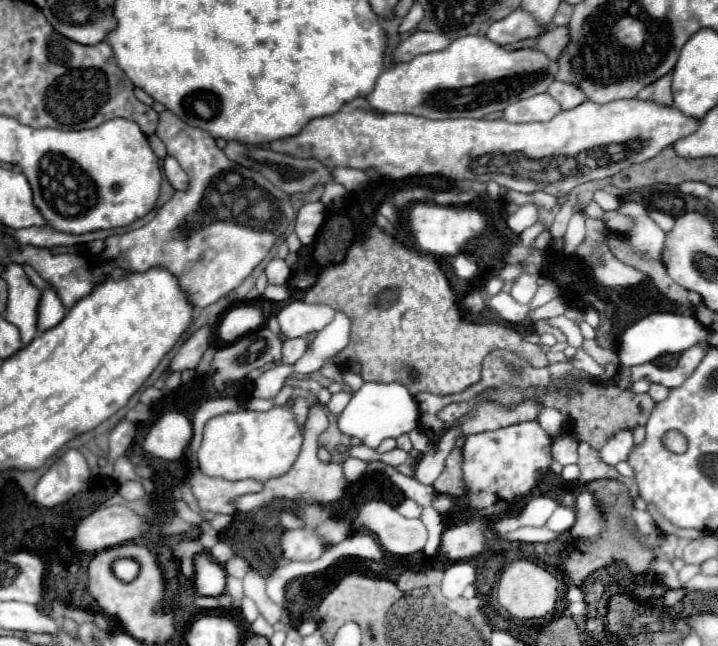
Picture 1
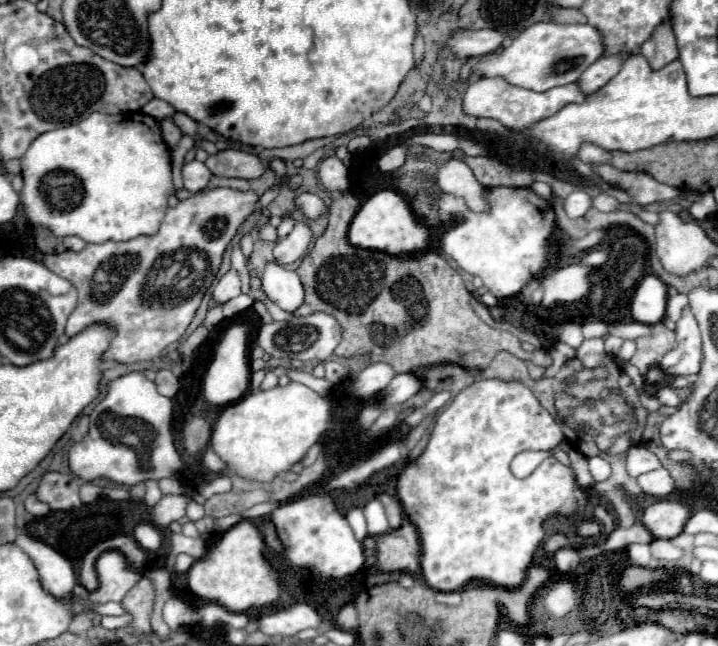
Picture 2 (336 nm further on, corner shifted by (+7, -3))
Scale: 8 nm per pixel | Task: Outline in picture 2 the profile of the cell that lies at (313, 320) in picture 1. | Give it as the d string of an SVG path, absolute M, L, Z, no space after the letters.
M267 263L263 273L263 291L275 305L285 311L299 309L305 299L305 291L297 273L277 263Z

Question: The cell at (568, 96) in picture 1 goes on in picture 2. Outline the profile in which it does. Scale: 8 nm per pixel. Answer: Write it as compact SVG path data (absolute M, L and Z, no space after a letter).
M609 55L609 57L597 59L597 61L595 61L591 67L587 67L587 69L583 71L583 75L579 77L579 81L577 81L579 89L581 89L585 95L595 93L595 91L601 89L605 83L609 83L609 79L613 79L613 77L619 73L619 69L621 69L621 65L623 65L623 61L625 61L627 57L629 57L629 55Z

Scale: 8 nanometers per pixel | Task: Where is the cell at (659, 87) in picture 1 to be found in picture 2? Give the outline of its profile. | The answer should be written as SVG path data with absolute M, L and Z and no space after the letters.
M665 21L653 33L653 39L641 45L639 53L647 59L647 63L653 71L657 71L657 69L669 65L671 61L675 61L677 59L677 43L675 43L675 35L673 35L671 25Z

